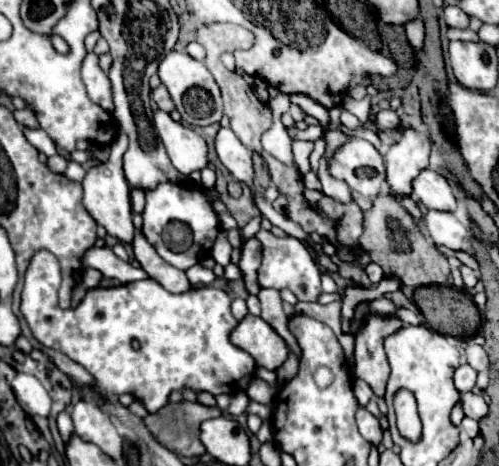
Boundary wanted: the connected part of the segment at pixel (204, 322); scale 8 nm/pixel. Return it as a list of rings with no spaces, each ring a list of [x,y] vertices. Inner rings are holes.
[[[39,250],[27,270],[25,288],[21,294],[21,312],[33,336],[43,346],[59,350],[77,364],[85,366],[95,382],[101,384],[101,390],[105,394],[133,394],[133,398],[139,400],[151,414],[169,402],[169,394],[173,390],[189,388],[193,392],[211,392],[213,396],[237,394],[243,392],[255,378],[255,360],[241,348],[233,346],[229,340],[229,334],[237,326],[237,320],[231,314],[231,298],[225,290],[205,286],[197,290],[191,288],[183,294],[171,294],[159,282],[147,278],[113,288],[91,288],[77,308],[61,310],[58,306],[61,280],[61,268],[56,257],[47,250]],[[133,338],[139,340],[139,350],[131,348]]]

